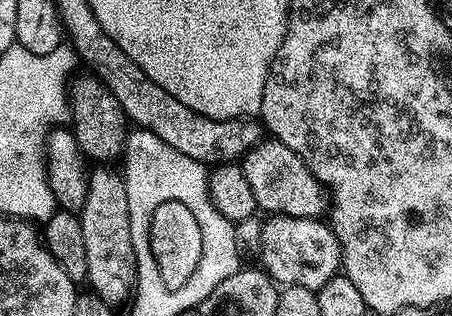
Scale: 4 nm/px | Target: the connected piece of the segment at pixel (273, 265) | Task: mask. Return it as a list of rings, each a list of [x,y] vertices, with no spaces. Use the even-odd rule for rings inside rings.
[[[273,215],[263,220],[259,262],[269,279],[284,287],[305,287],[316,292],[341,270],[340,243],[331,226],[319,218]]]

